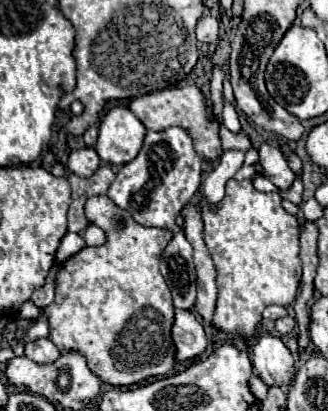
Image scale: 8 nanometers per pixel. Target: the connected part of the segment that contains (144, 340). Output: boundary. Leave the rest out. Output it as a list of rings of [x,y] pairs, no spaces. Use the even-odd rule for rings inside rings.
[[[108,196],[90,198],[86,202],[86,218],[100,226],[108,240],[96,248],[82,248],[56,266],[56,298],[44,308],[50,340],[62,354],[82,354],[90,370],[110,386],[122,388],[170,374],[176,356],[172,342],[174,306],[158,264],[172,232],[136,224]],[[120,222],[124,222],[124,228],[118,228]]]

